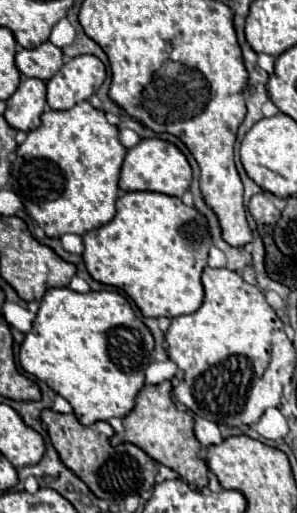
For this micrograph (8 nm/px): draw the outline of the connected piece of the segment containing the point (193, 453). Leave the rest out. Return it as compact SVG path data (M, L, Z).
M164 381L160 385L144 385L136 397L134 409L122 419L124 433L114 435L114 443L134 443L160 465L170 467L188 483L204 489L208 485L208 467L200 455L200 443L192 431L194 417L174 405L174 401L170 399L170 389L170 381Z

